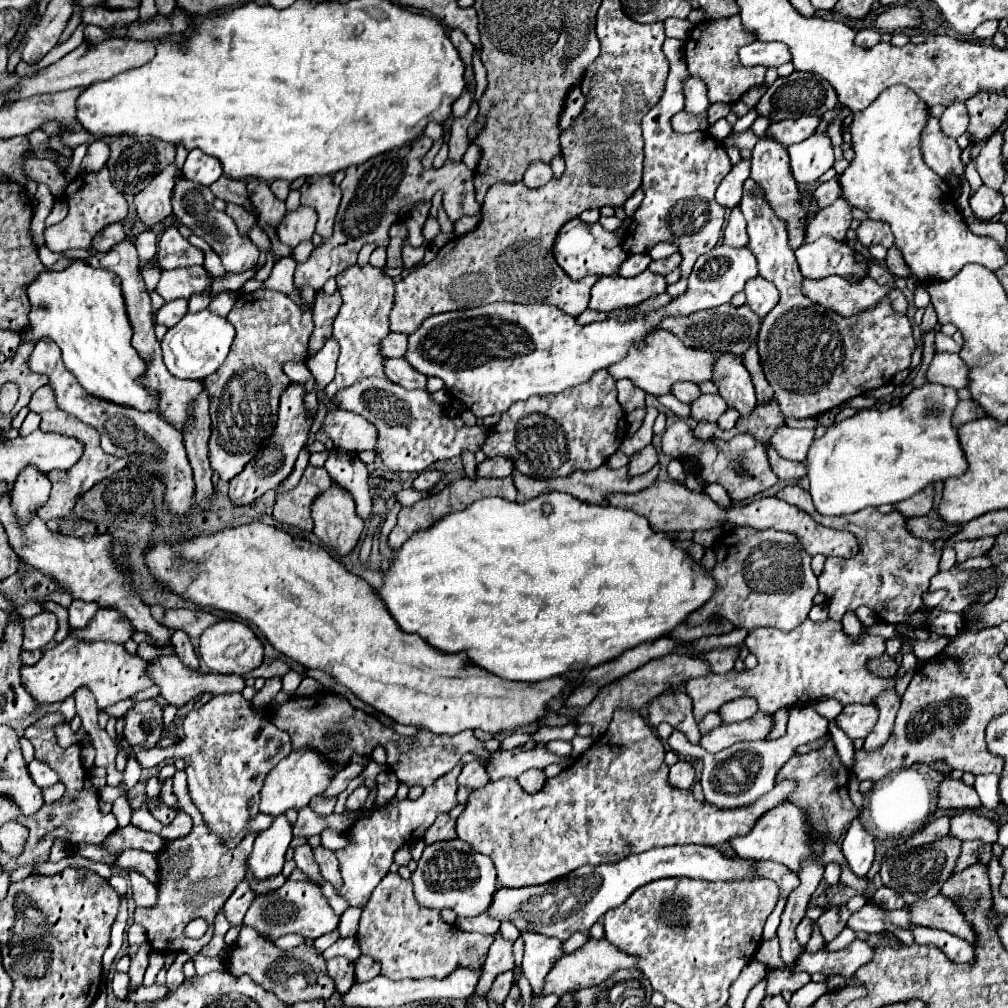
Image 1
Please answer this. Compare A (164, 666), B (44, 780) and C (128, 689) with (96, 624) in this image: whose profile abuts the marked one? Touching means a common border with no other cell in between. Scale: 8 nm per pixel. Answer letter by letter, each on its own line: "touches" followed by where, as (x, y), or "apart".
A: apart
B: apart
C: touches (95, 641)

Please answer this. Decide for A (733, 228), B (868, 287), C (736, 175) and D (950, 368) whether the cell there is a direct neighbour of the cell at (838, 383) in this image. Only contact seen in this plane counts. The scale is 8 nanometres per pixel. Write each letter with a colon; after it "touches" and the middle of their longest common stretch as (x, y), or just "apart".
A: touches (746, 223)
B: touches (830, 308)
C: touches (742, 190)
D: apart

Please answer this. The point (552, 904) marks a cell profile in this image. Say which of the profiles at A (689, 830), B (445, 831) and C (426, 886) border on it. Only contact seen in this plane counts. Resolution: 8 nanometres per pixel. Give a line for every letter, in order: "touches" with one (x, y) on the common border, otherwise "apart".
A: touches (609, 863)
B: apart
C: touches (492, 899)

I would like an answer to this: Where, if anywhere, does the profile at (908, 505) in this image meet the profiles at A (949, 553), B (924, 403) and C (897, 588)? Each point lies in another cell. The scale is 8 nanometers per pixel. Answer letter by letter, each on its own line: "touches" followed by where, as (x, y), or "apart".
A: apart
B: touches (913, 494)
C: touches (901, 514)

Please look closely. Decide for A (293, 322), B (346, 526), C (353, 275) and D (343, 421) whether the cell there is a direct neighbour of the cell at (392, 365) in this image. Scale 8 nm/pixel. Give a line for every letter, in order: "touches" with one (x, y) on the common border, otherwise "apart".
A: apart
B: apart
C: touches (382, 367)
D: apart

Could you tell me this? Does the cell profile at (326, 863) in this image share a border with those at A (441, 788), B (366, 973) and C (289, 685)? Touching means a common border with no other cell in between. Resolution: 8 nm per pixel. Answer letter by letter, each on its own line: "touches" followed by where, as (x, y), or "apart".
A: touches (339, 870)
B: apart
C: apart

